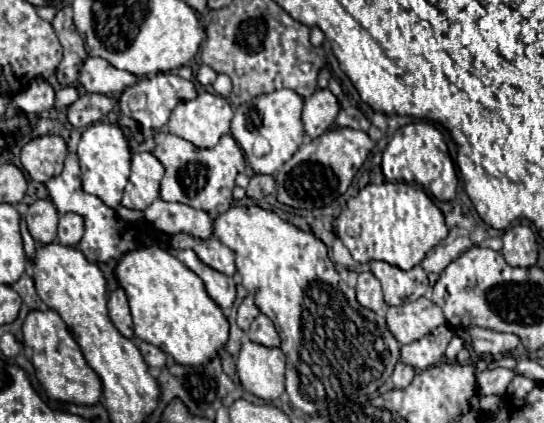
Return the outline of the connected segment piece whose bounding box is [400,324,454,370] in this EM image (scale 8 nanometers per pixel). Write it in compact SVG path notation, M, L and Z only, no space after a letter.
M448 324L438 326L434 332L430 332L422 340L402 346L400 362L408 364L416 370L426 370L426 368L430 368L442 360L444 350L452 338L454 338L454 332Z

